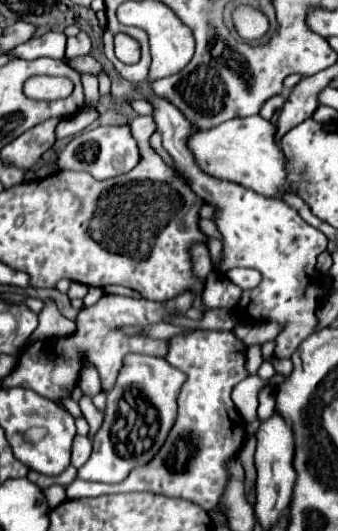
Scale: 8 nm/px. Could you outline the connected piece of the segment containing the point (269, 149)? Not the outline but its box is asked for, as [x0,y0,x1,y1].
[189,115,293,197]

